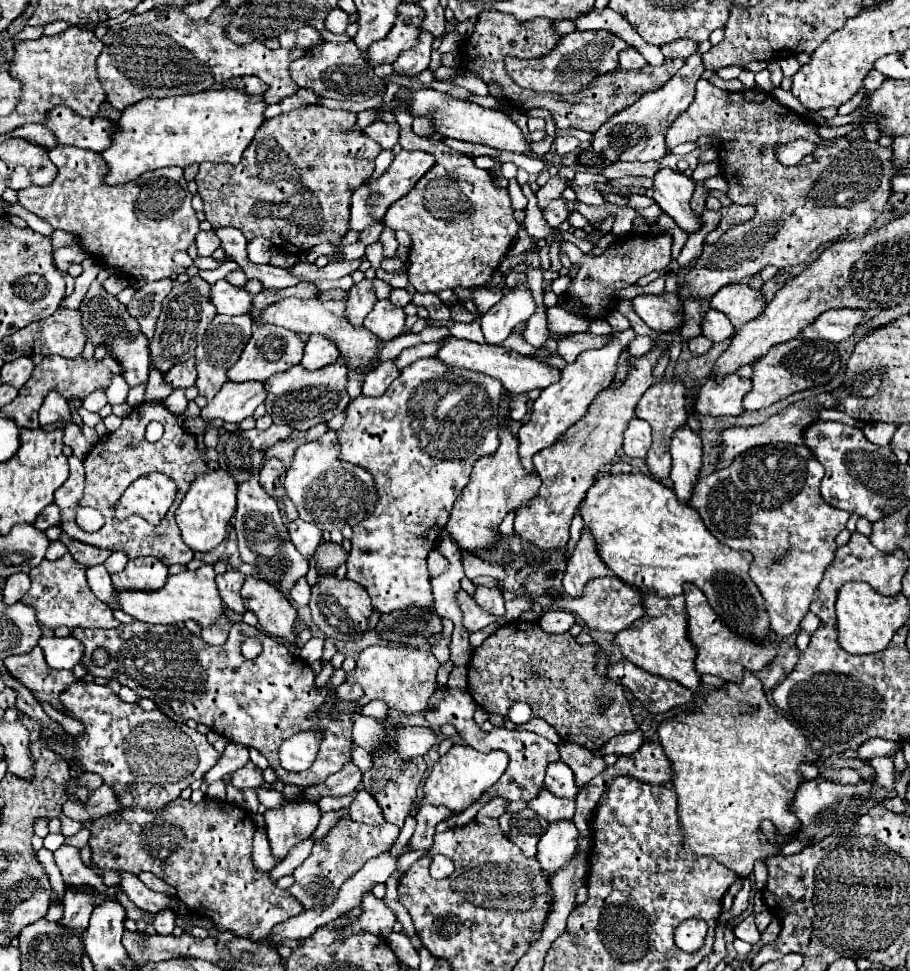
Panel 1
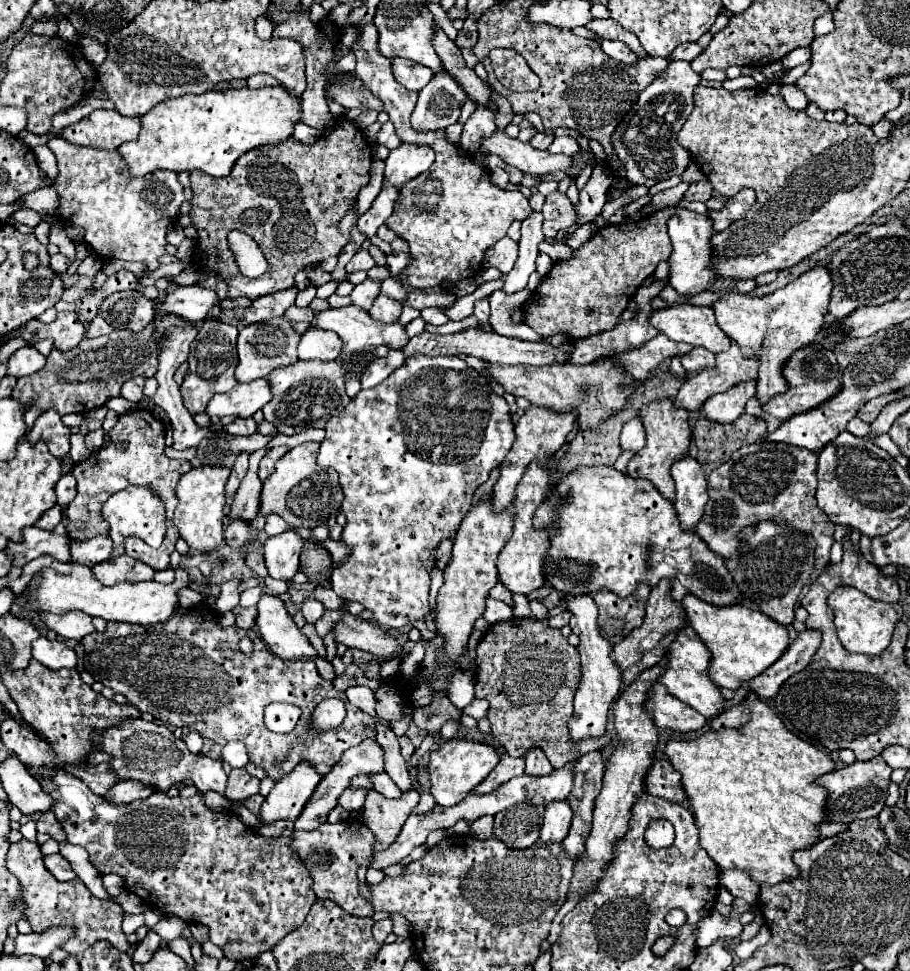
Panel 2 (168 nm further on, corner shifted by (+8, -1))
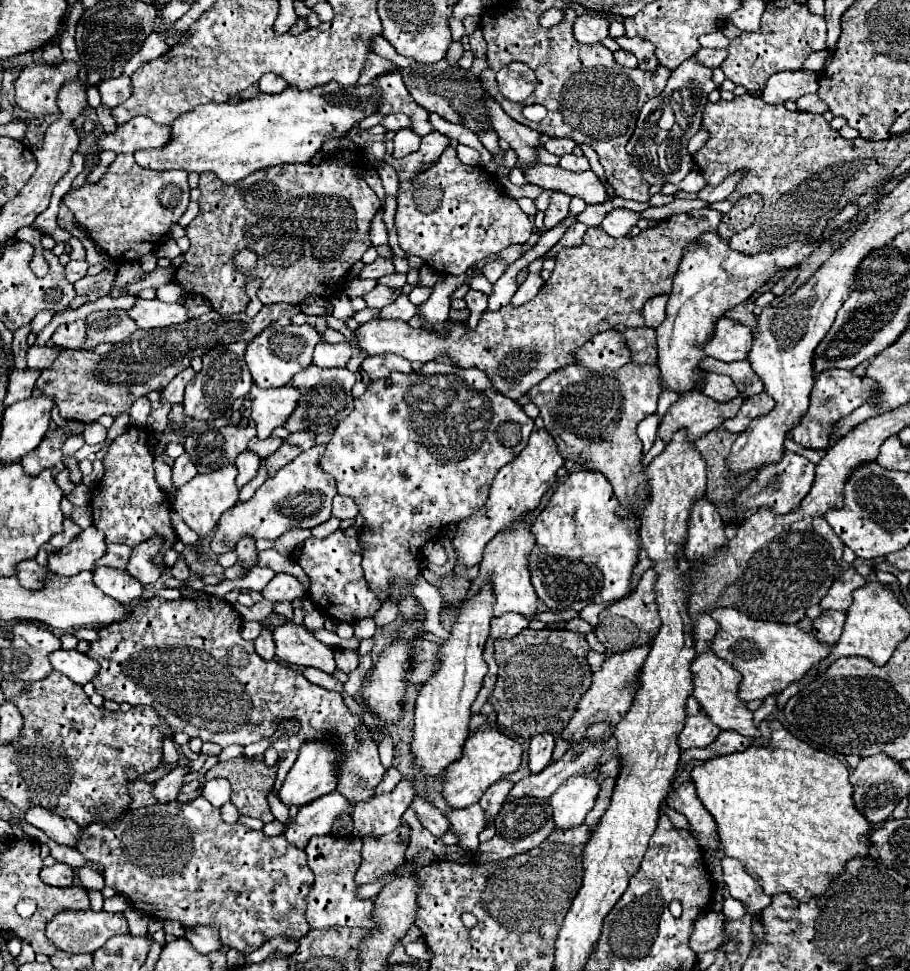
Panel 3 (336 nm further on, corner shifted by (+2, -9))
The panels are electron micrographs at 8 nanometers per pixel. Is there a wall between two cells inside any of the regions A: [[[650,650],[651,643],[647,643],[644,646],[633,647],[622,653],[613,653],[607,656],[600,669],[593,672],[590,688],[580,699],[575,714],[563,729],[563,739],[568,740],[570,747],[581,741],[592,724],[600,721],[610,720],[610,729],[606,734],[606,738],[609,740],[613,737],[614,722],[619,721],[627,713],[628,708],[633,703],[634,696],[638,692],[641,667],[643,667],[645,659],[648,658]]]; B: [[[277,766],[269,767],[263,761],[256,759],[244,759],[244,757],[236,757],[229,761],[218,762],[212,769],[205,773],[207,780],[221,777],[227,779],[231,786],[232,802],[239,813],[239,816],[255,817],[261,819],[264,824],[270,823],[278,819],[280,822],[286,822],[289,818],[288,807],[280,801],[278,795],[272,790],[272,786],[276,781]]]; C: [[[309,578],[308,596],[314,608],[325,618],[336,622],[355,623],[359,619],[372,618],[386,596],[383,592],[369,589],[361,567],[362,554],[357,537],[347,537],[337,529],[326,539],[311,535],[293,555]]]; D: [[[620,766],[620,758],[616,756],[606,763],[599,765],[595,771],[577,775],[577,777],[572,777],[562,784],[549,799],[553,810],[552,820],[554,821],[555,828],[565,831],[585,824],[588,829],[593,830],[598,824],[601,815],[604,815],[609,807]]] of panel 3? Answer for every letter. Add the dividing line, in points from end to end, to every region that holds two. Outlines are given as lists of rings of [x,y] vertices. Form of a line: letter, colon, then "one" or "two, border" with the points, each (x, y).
A: one
B: two, border (271, 790), (266, 795), (266, 801), (271, 815), (275, 819)
C: one
D: two, border (598, 768), (595, 776), (598, 792), (593, 805), (583, 818), (583, 823)

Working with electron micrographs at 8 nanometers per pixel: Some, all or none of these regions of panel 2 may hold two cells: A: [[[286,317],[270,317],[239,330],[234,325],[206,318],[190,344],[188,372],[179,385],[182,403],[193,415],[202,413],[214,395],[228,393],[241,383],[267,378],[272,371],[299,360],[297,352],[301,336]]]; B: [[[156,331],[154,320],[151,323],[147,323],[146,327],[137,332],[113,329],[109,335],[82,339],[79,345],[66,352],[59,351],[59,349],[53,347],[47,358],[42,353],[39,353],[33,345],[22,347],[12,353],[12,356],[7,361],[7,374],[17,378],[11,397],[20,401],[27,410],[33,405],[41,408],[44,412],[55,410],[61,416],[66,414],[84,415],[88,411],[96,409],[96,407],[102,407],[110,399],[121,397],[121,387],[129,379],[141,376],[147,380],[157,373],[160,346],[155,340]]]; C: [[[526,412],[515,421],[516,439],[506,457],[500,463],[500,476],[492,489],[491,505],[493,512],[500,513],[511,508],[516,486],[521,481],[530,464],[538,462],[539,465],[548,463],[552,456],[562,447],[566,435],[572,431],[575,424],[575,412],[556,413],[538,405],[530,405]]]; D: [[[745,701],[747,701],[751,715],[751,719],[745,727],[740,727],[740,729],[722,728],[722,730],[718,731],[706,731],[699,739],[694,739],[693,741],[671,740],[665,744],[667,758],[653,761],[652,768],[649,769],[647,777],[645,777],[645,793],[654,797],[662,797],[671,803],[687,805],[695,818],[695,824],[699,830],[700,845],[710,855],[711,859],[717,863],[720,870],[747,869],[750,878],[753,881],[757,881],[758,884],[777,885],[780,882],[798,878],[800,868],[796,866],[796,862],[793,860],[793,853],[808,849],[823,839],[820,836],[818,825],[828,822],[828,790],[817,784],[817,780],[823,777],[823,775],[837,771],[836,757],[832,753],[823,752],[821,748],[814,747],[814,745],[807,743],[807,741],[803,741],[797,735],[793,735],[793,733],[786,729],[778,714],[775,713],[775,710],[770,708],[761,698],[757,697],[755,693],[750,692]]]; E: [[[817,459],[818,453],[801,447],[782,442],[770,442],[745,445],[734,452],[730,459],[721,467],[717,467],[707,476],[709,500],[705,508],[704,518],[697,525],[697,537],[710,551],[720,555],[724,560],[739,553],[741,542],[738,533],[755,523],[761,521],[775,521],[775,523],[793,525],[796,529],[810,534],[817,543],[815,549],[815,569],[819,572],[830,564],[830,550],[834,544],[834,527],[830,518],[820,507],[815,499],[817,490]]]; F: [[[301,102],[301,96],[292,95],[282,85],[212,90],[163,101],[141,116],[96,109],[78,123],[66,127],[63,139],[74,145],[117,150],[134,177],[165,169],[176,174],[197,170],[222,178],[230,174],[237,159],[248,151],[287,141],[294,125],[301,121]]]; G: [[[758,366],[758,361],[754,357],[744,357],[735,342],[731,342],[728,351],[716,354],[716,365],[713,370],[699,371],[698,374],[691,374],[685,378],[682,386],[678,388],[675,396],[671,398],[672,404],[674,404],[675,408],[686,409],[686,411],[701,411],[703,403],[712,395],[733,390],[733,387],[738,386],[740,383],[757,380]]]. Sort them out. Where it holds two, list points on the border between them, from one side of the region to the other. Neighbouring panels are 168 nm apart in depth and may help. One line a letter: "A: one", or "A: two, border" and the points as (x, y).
A: two, border (239, 330), (236, 337), (236, 356), (238, 362), (234, 369), (234, 375), (239, 381)
B: two, border (47, 358), (36, 372), (17, 378)
C: one
D: two, border (667, 757), (671, 766), (680, 776), (681, 785), (686, 796), (686, 804)
E: one
F: two, border (141, 116), (139, 135), (132, 140), (123, 142), (116, 149)
G: one

